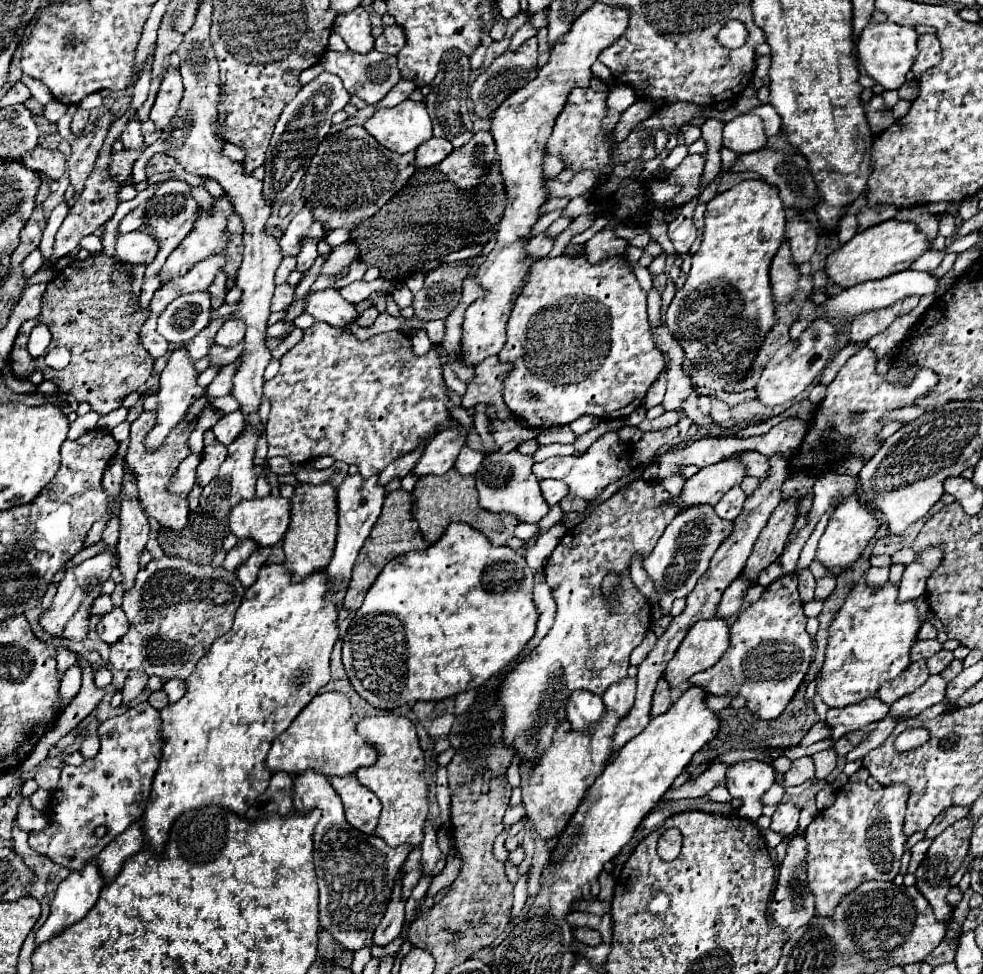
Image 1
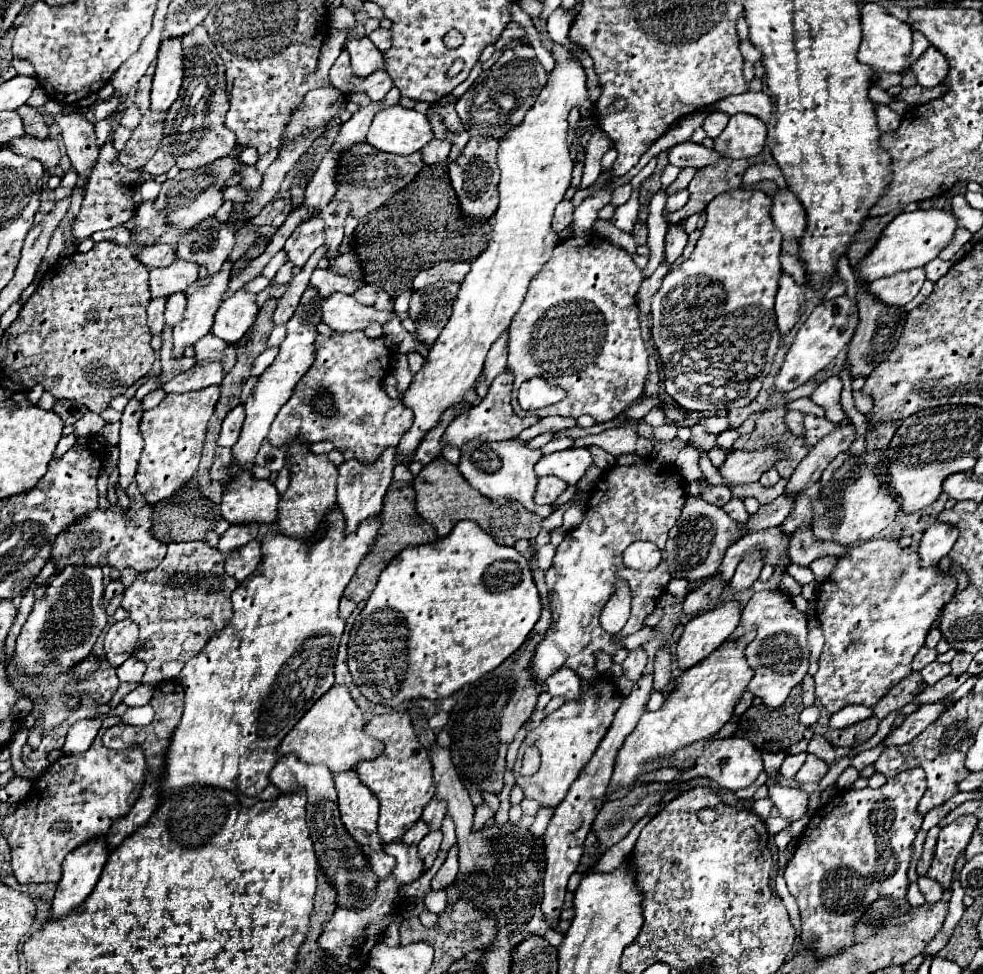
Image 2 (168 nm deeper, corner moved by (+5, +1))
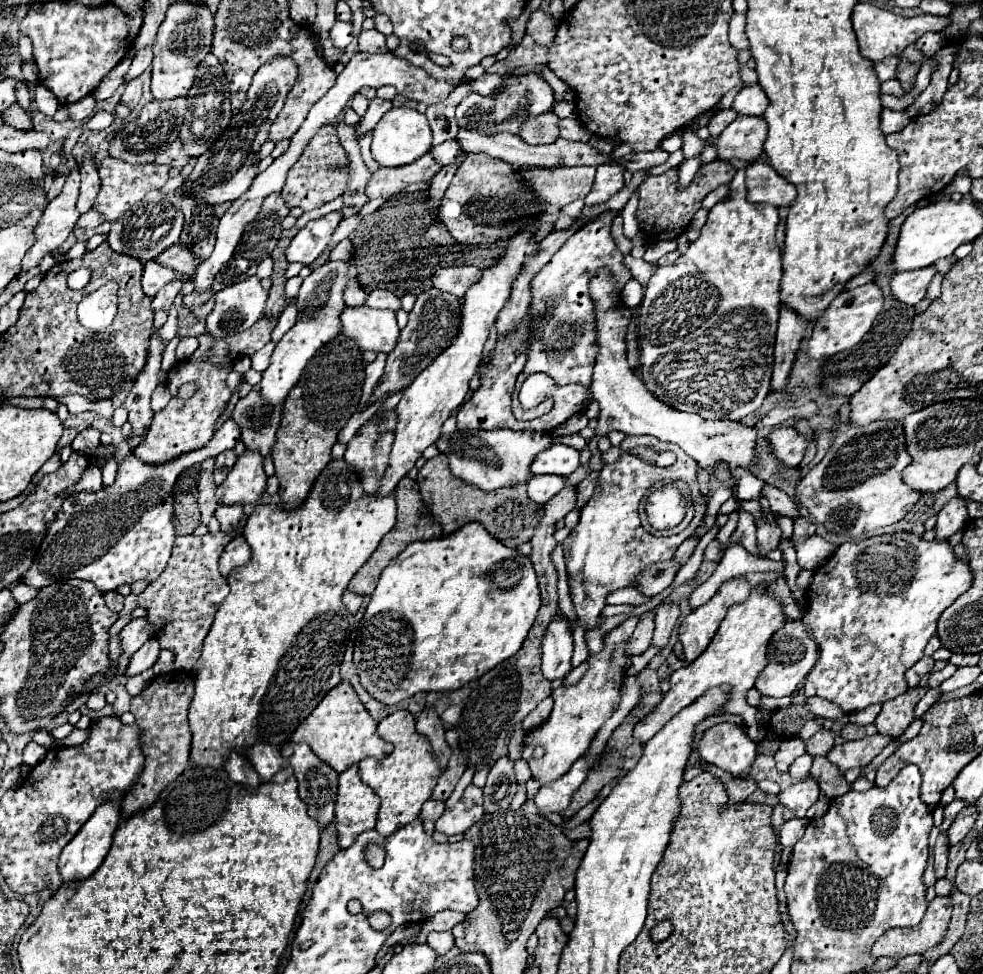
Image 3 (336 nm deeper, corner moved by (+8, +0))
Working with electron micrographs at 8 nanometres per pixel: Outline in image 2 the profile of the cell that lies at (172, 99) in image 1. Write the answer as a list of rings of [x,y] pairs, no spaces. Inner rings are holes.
[[[175,37],[161,43],[159,55],[157,55],[157,69],[153,75],[151,109],[167,111],[179,95],[181,79],[183,79],[181,37]]]

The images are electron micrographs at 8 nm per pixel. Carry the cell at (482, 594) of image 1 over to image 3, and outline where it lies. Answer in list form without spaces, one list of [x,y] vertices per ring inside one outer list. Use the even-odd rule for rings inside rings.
[[[470,522],[446,538],[412,542],[384,568],[360,622],[354,650],[360,682],[370,696],[388,706],[416,692],[458,690],[514,656],[528,636],[538,608],[540,590],[530,558],[502,546],[482,524]]]

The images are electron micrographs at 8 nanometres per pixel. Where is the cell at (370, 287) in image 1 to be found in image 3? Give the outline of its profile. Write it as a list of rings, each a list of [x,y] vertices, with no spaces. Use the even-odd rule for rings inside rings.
[[[376,288],[376,290],[372,290],[372,292],[368,294],[366,304],[368,304],[370,308],[388,308],[388,310],[394,310],[394,312],[396,312],[396,310],[400,308],[400,298],[394,296],[392,292],[388,292],[388,290]]]

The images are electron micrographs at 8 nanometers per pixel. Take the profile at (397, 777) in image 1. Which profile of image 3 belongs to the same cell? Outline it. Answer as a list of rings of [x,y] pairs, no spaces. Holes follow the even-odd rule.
[[[398,710],[386,716],[378,724],[378,734],[384,740],[394,744],[392,754],[382,760],[362,760],[358,766],[360,766],[362,782],[368,784],[382,800],[376,830],[382,836],[388,836],[394,830],[418,818],[422,804],[432,796],[432,790],[442,774],[442,768],[438,766],[438,760],[434,758],[428,738],[416,732],[416,720],[408,710]]]

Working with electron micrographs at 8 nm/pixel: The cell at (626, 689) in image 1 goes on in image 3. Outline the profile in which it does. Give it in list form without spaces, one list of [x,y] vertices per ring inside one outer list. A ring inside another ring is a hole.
[[[646,612],[640,616],[640,622],[628,642],[628,652],[630,654],[642,654],[644,650],[648,650],[650,642],[652,642],[652,632],[654,632],[654,612]]]

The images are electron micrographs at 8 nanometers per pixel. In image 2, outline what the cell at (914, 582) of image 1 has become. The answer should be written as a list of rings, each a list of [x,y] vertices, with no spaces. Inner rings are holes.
[[[933,523],[925,533],[919,543],[919,561],[921,567],[933,567],[937,565],[943,557],[949,555],[957,541],[957,529],[953,525],[945,523]]]

